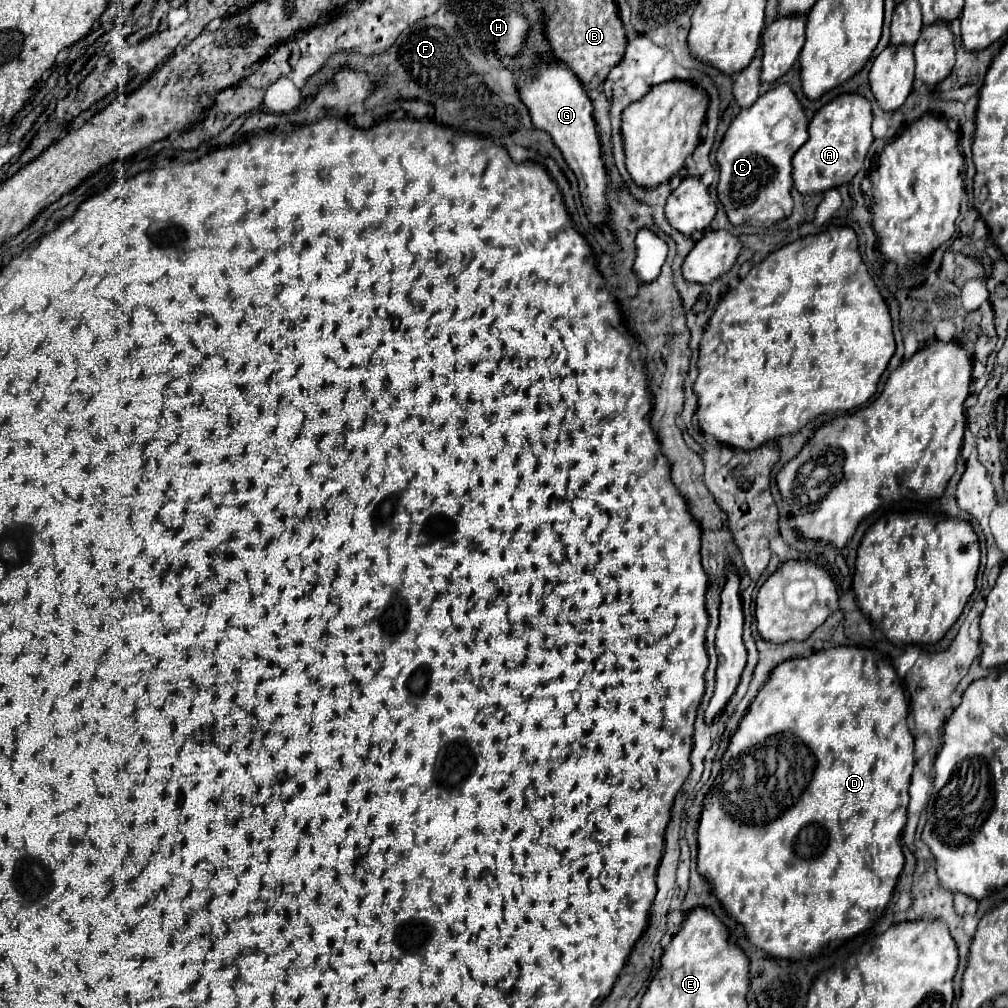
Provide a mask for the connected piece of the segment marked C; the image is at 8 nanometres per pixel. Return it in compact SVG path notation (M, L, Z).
M778 84L764 92L750 108L742 108L732 120L716 152L720 164L718 198L732 224L772 224L792 210L792 156L808 140L808 118L790 84Z

